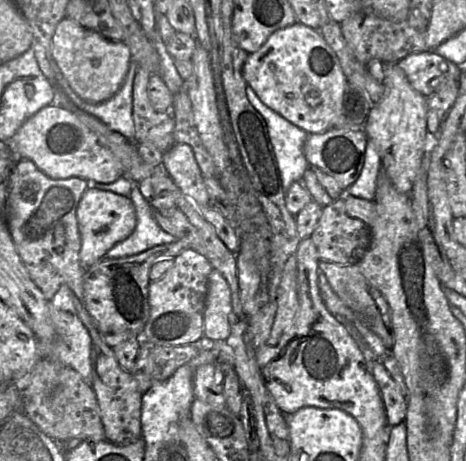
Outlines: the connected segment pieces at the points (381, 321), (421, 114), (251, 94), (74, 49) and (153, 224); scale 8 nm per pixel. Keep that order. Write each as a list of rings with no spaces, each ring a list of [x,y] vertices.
[[[324,260],[319,261],[319,273],[322,275],[343,305],[351,312],[351,318],[336,317],[341,323],[359,322],[376,334],[386,348],[394,344],[394,333],[391,323],[390,309],[387,301],[361,274],[356,264],[336,264]]]
[[[398,62],[386,65],[384,84],[385,96],[377,105],[372,106],[362,128],[367,136],[368,144],[372,144],[380,156],[381,173],[386,174],[398,192],[407,194],[413,188],[423,157],[427,135],[427,97],[411,86]]]
[[[247,86],[246,94],[249,102],[266,121],[286,194],[293,183],[301,181],[309,166],[304,154],[308,134],[266,106],[251,87]]]
[[[64,18],[56,27],[52,57],[74,93],[89,103],[108,100],[119,90],[132,59],[126,43],[109,40],[69,18]]]
[[[136,184],[131,190],[129,198],[136,210],[136,227],[128,238],[117,243],[106,253],[106,258],[132,256],[155,246],[170,244],[177,240],[159,226],[154,218],[152,207],[145,200]]]

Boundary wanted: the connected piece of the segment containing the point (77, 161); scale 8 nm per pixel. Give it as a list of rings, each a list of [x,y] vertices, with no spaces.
[[[48,105],[30,117],[10,140],[15,159],[29,159],[53,179],[78,177],[99,183],[112,183],[125,175],[121,161],[71,111]]]

